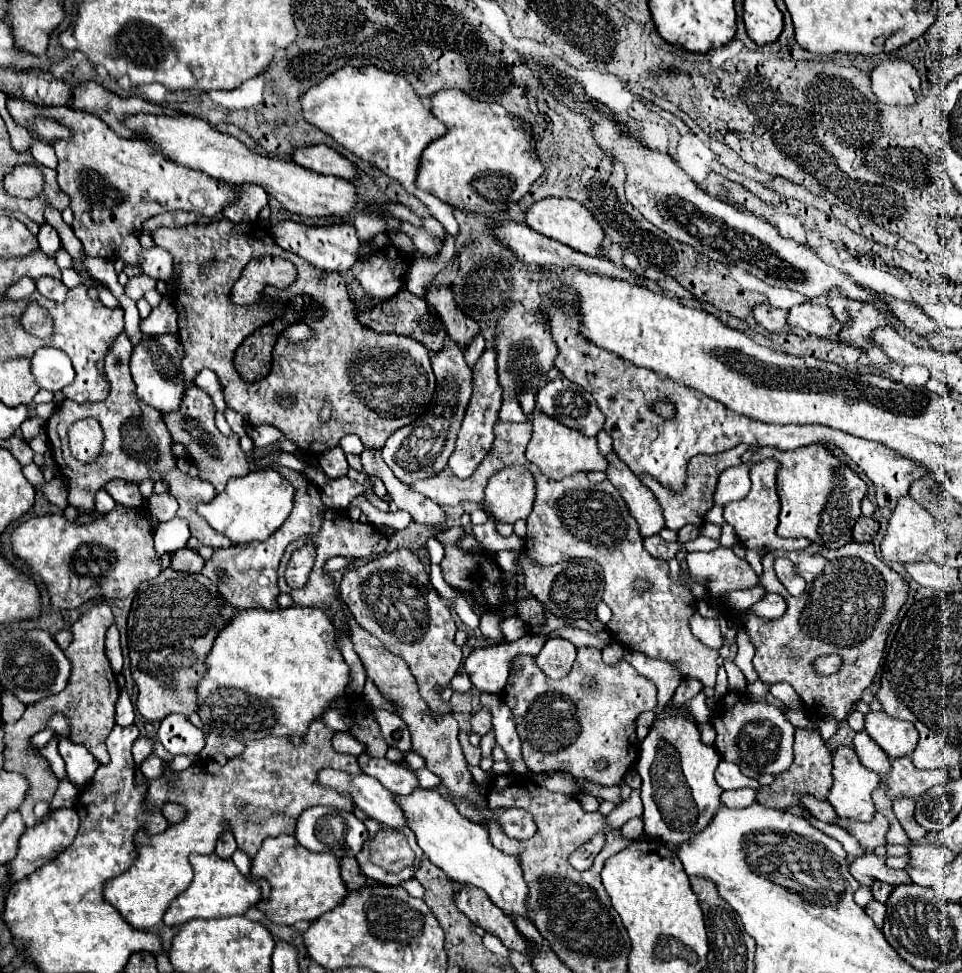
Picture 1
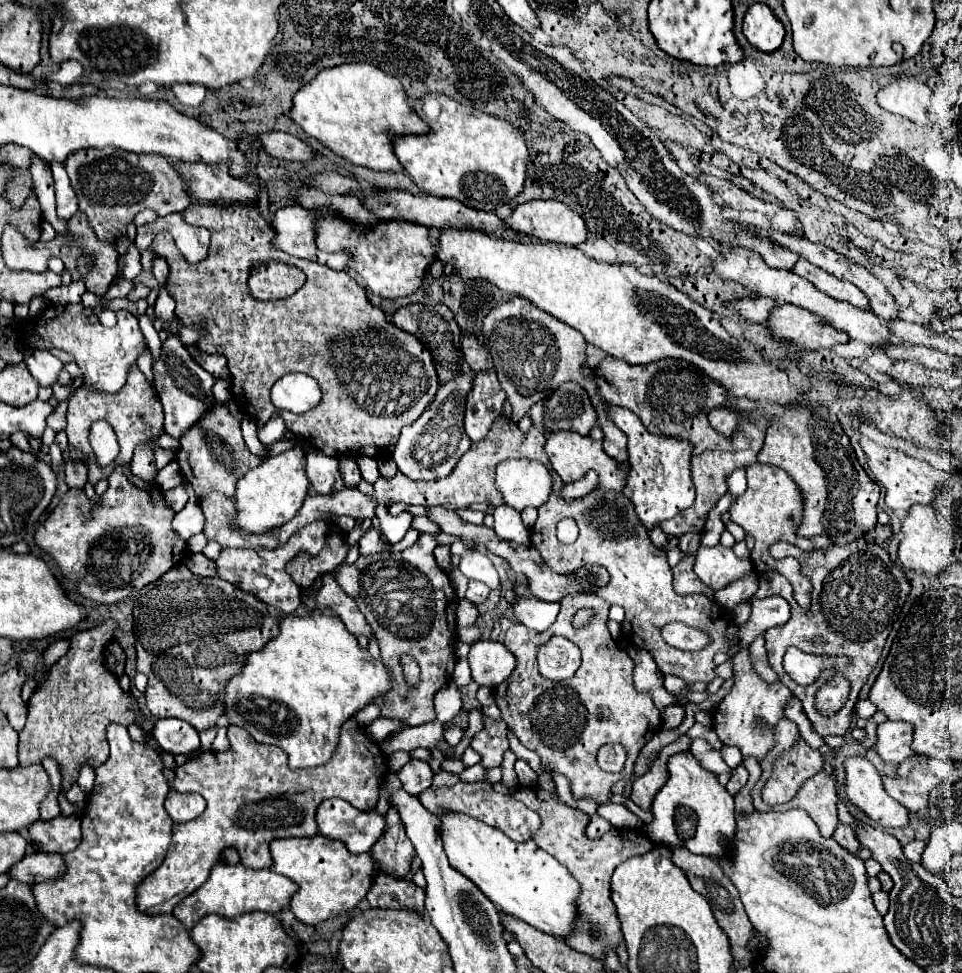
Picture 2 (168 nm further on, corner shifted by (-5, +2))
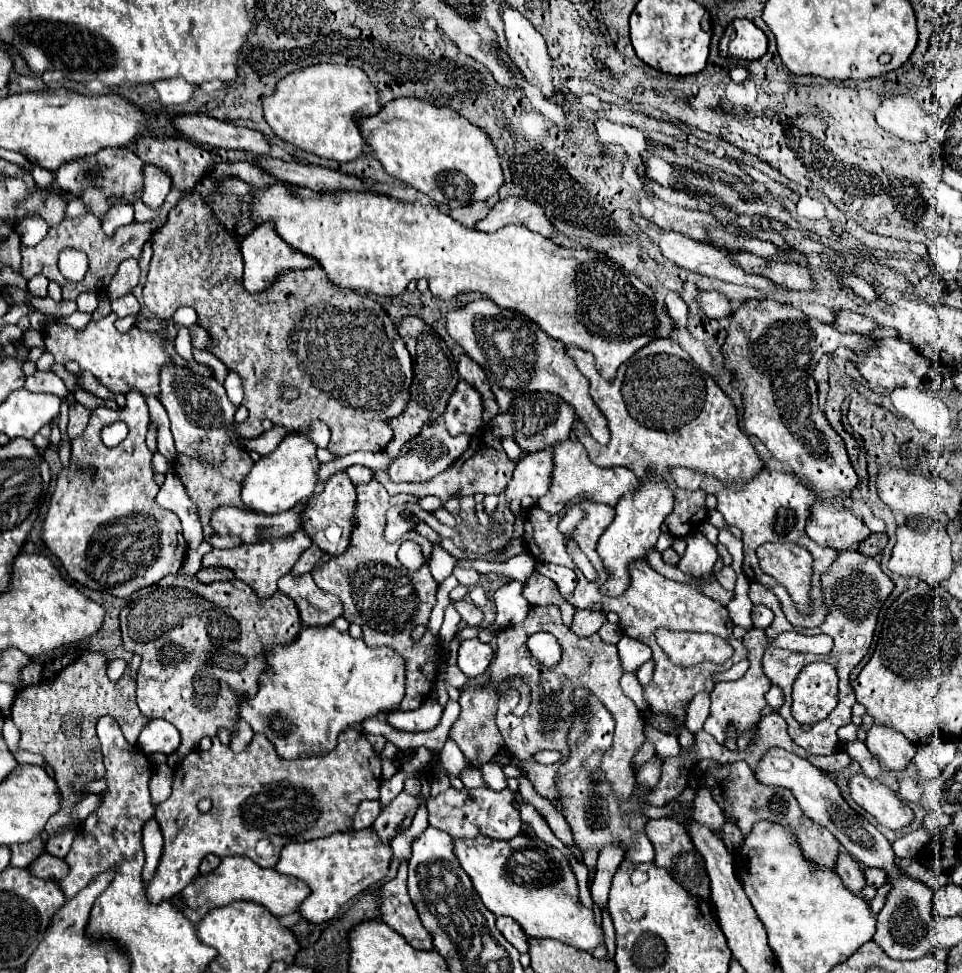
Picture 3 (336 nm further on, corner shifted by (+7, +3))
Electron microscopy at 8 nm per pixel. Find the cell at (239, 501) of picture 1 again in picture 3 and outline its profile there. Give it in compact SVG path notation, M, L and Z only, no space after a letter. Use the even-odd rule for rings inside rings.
M288 434L280 446L260 458L242 484L242 500L248 508L262 514L280 514L294 508L298 502L310 498L318 488L318 446L306 434Z

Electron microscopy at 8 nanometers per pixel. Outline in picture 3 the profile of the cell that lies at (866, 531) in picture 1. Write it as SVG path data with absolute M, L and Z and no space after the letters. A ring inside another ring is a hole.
M870 534L864 542L860 542L860 548L858 550L860 550L860 554L866 554L870 558L876 558L884 550L886 542L888 542L888 536L886 534Z

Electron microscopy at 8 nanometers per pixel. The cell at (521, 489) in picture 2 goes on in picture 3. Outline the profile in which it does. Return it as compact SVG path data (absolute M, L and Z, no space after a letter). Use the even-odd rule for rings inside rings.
M540 450L534 454L526 454L518 460L514 468L514 476L506 486L508 500L522 500L524 496L540 498L550 488L550 474L554 470L552 450Z

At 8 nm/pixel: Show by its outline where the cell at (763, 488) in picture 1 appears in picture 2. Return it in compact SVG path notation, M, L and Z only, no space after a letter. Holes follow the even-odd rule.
M754 463L746 469L746 477L748 477L748 489L744 491L744 495L734 499L730 507L730 519L738 523L756 541L754 551L752 551L752 563L754 563L756 573L776 571L776 567L780 565L780 561L768 553L768 547L776 541L800 543L800 549L804 551L826 549L832 545L832 541L826 537L810 537L810 539L796 537L796 527L802 519L802 495L798 487L794 485L794 481L790 479L790 475L786 475L786 471L774 465Z

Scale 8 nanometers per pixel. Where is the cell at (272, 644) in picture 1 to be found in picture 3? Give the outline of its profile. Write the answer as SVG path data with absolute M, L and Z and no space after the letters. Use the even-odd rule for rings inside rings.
M334 626L302 628L300 636L290 646L274 646L268 652L268 670L260 678L260 690L256 696L246 698L240 706L240 718L246 720L256 734L264 734L286 760L320 756L338 744L338 736L350 728L362 724L376 714L392 712L404 698L404 658L392 648L370 648L362 638L352 638L346 632L338 632Z

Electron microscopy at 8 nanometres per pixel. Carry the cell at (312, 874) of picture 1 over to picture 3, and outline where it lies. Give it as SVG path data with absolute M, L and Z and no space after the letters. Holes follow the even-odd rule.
M370 828L350 834L336 832L328 838L310 840L302 844L286 844L280 854L276 870L288 876L302 878L310 886L312 894L302 902L300 914L312 924L322 924L334 918L334 914L350 898L380 882L388 874L390 862L392 862L390 844L378 842L378 834L374 834L374 828Z

